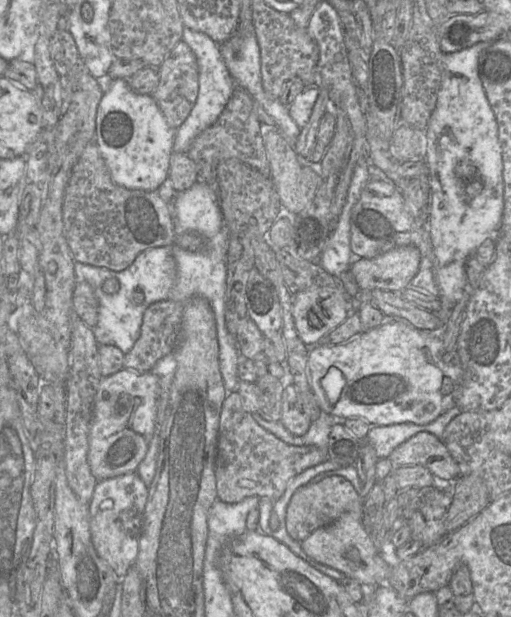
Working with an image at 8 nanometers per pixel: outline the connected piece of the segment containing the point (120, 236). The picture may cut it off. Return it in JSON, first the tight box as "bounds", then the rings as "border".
{"bounds":[62,140,204,271],"border":[[[94,140],[84,148],[72,169],[62,204],[62,220],[63,234],[73,259],[112,271],[125,270],[138,254],[149,248],[177,245],[185,250],[198,252],[204,245],[204,238],[198,233],[176,233],[171,207],[161,199],[157,191],[129,190],[116,185]]]}

